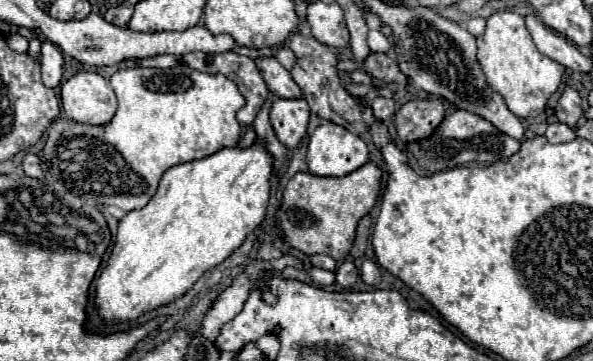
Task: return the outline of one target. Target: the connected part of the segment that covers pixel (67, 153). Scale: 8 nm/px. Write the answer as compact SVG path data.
M177 63L171 69L135 67L119 69L111 77L111 87L117 93L117 113L109 125L83 125L75 121L57 119L47 131L43 159L51 175L59 179L73 193L93 199L99 205L115 205L123 211L141 209L155 195L163 173L179 163L209 157L225 147L235 147L241 137L237 111L245 105L239 87L225 75L209 75Z

